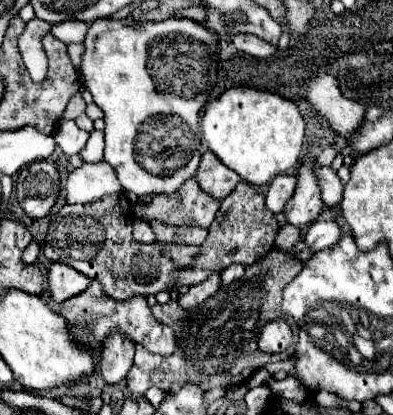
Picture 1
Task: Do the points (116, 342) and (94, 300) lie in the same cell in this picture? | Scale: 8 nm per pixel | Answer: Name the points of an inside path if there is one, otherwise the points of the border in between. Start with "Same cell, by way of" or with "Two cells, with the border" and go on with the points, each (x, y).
Two cells, with the border (97, 365), (100, 360), (100, 349), (105, 341), (105, 337), (112, 331), (118, 330), (122, 332), (129, 340), (135, 343)

